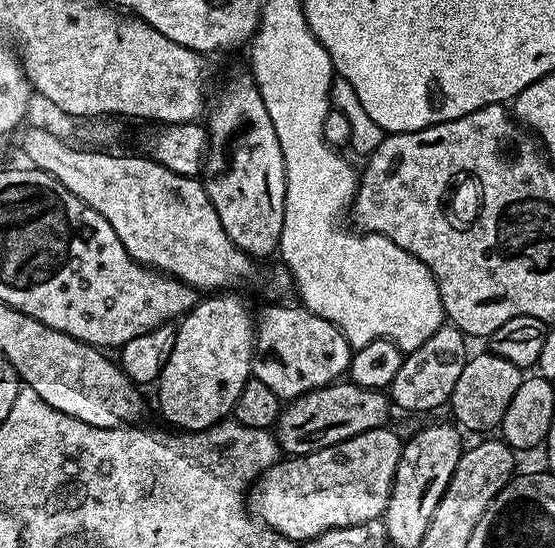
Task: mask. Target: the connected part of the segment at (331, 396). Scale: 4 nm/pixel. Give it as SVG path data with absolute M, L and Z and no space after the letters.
M335 382L329 384L327 388L317 388L308 394L298 396L283 407L276 425L278 447L291 457L307 456L321 448L336 446L356 434L364 434L373 428L383 427L389 421L386 419L389 418L390 412L392 413L392 404L385 391L368 390L349 382Z

